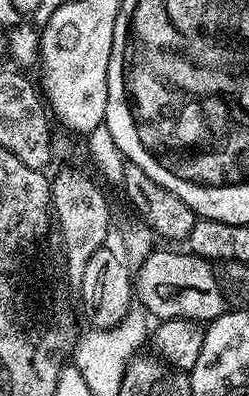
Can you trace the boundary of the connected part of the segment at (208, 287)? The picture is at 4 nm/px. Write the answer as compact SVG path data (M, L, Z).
M159 249L149 253L143 261L139 262L138 270L134 275L135 294L139 302L141 299L143 308L153 318L156 316L160 321L190 319L207 323L229 312L230 305L224 298L225 286L218 273L212 270L215 269L213 262L203 261L187 251L171 253L168 249Z

